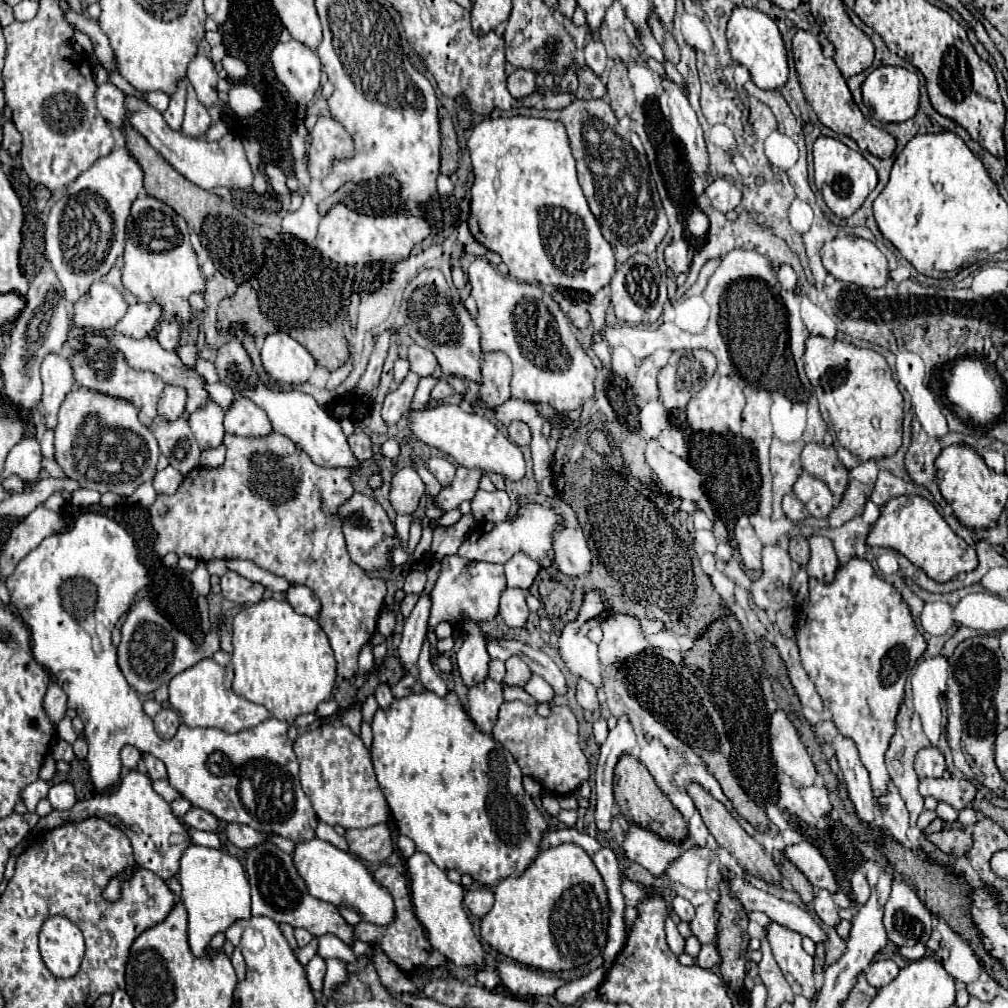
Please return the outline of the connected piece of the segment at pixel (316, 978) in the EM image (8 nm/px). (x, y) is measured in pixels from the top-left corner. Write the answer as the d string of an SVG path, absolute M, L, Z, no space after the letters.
M315 955L309 963L307 963L307 975L309 975L309 983L315 991L323 989L323 979L325 979L325 959Z

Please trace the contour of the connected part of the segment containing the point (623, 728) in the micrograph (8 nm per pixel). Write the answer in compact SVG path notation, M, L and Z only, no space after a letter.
M621 717L617 727L609 731L607 741L601 745L599 761L597 761L597 809L595 809L595 819L597 819L597 829L607 831L611 825L611 807L613 807L613 769L617 761L631 753L633 747L637 745L635 733L631 729L631 723L627 717Z

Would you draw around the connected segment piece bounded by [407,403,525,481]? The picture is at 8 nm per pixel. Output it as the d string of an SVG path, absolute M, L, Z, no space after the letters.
M427 403L421 411L409 411L407 417L415 439L451 455L459 465L483 469L485 473L501 473L509 481L517 481L525 475L525 461L521 449L483 415L469 415L459 405L429 407Z

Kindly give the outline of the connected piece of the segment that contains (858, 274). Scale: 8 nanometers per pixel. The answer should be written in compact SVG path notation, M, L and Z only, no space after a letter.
M853 235L837 237L837 239L823 245L821 257L823 257L825 269L835 279L849 281L849 283L855 283L855 285L861 285L861 287L883 287L887 283L889 267L887 267L885 255L871 241L867 241L863 237L853 237Z

